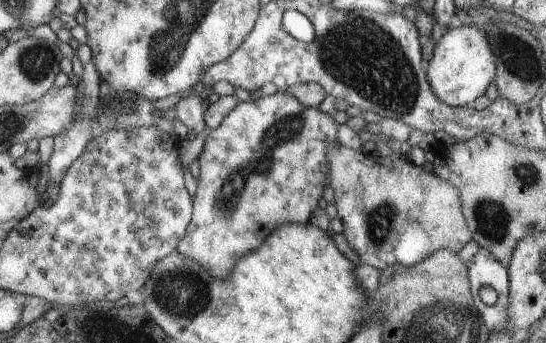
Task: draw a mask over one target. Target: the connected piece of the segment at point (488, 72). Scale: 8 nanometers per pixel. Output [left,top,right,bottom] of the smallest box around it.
[429,24,496,107]

